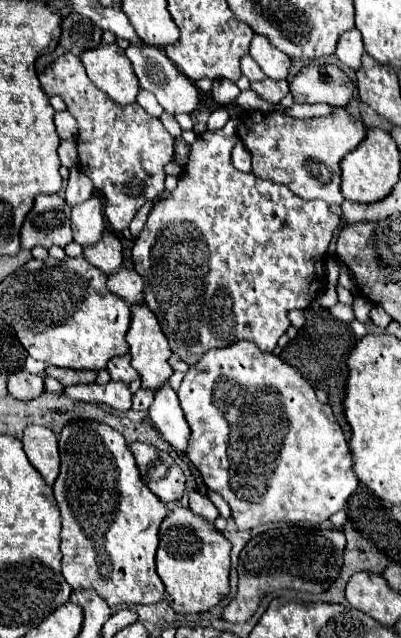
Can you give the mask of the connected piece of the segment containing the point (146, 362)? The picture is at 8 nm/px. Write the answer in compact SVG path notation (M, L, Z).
M134 304L132 306L132 324L130 330L126 334L126 340L130 344L130 356L132 356L132 368L140 374L142 380L142 388L144 390L152 390L156 392L160 386L164 386L170 376L174 374L172 366L170 366L170 356L172 350L166 342L166 336L162 334L162 328L158 326L158 320L154 318L154 314L150 312L150 308L146 308L144 304Z

